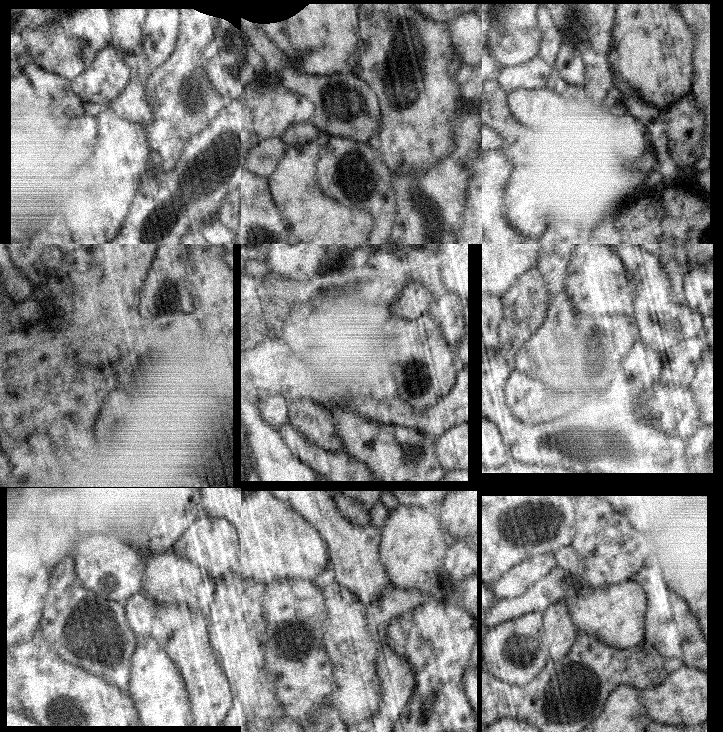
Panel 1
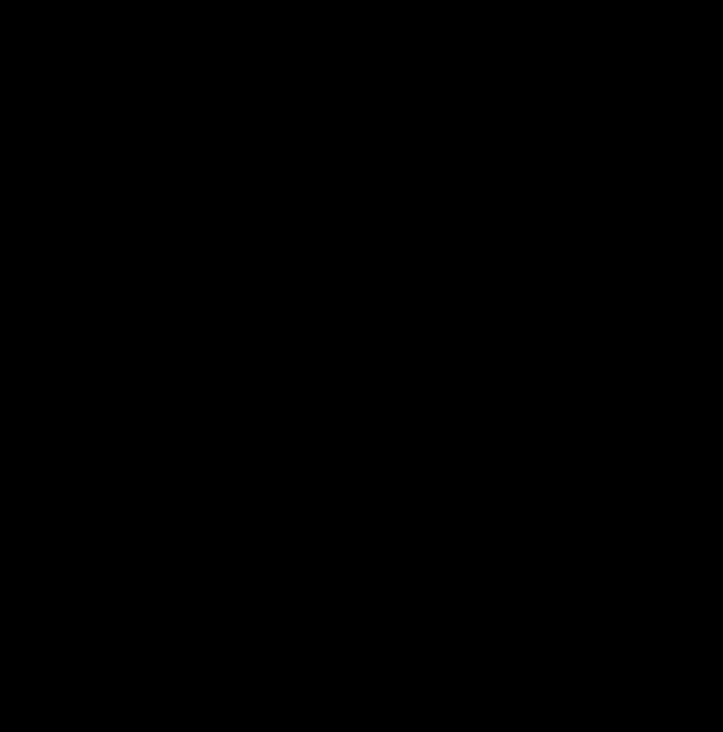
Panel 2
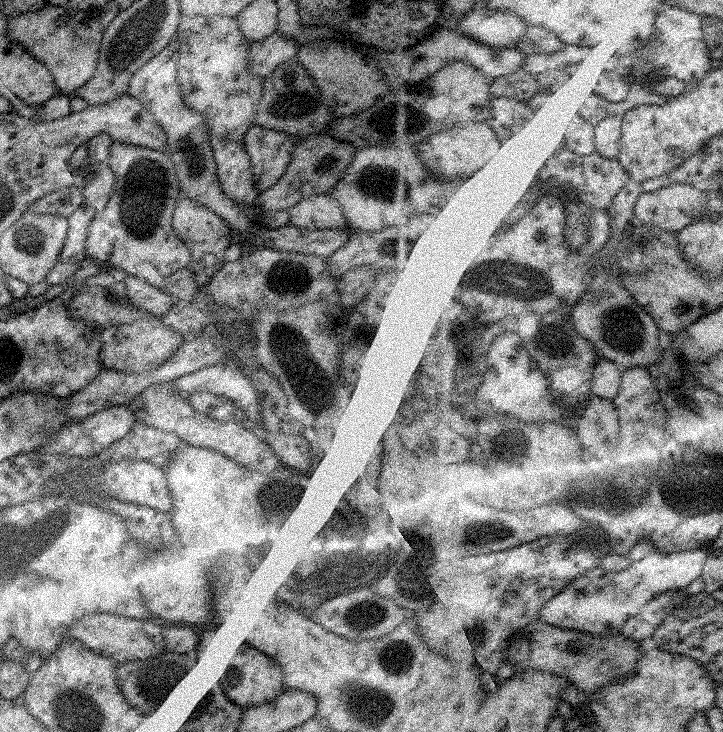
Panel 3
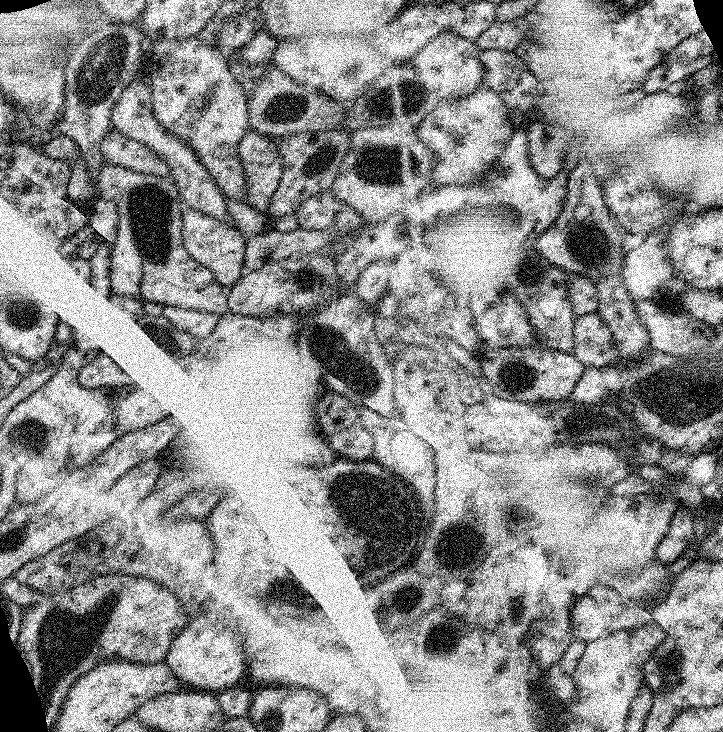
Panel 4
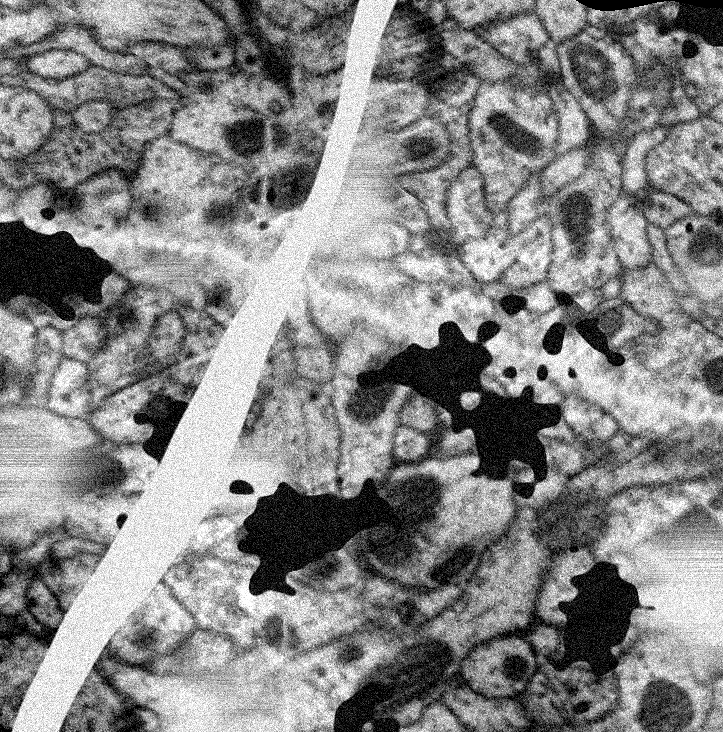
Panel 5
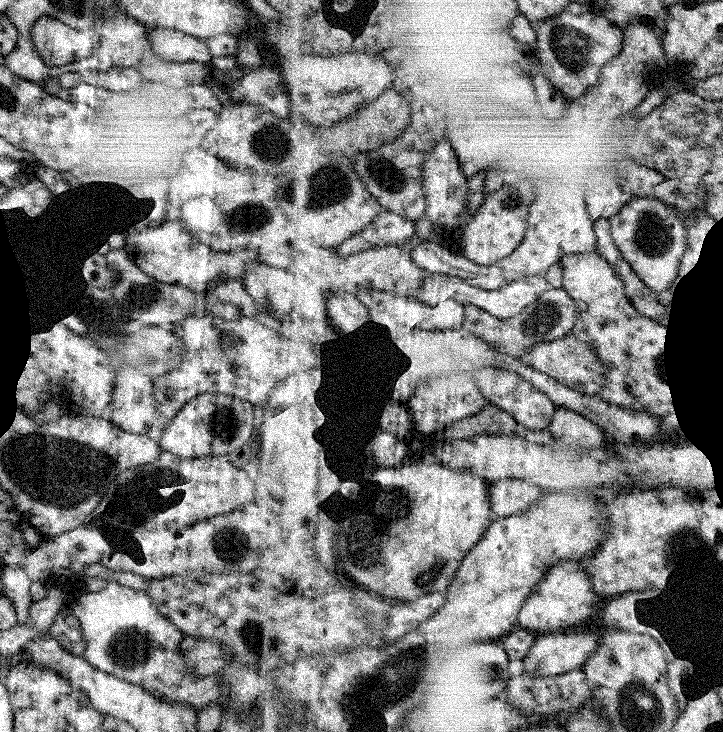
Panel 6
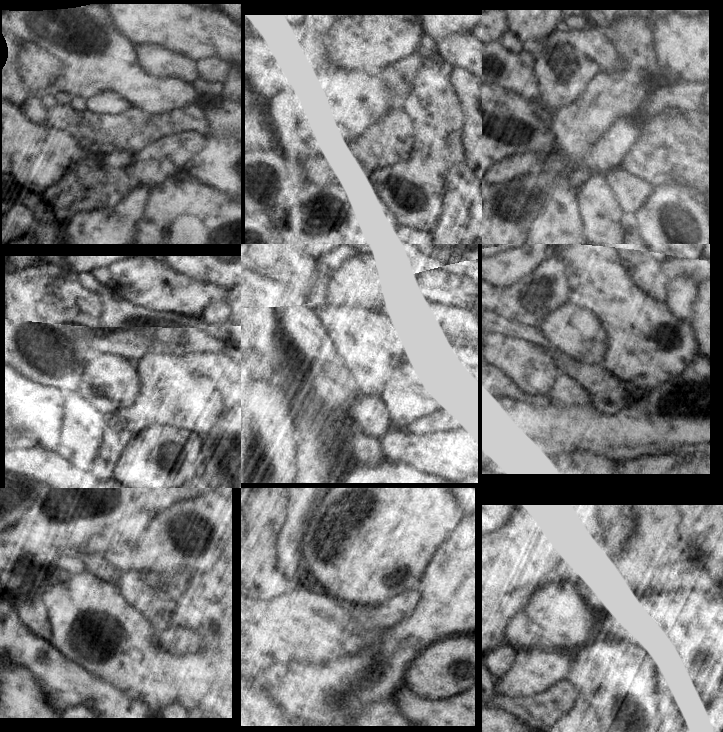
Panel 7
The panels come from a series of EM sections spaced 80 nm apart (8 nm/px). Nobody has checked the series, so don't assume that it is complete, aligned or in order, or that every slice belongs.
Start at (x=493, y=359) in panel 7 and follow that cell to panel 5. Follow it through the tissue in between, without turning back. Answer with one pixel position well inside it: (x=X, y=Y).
(x=520, y=382)

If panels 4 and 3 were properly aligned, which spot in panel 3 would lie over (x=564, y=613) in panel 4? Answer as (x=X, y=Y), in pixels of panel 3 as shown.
(x=501, y=639)

